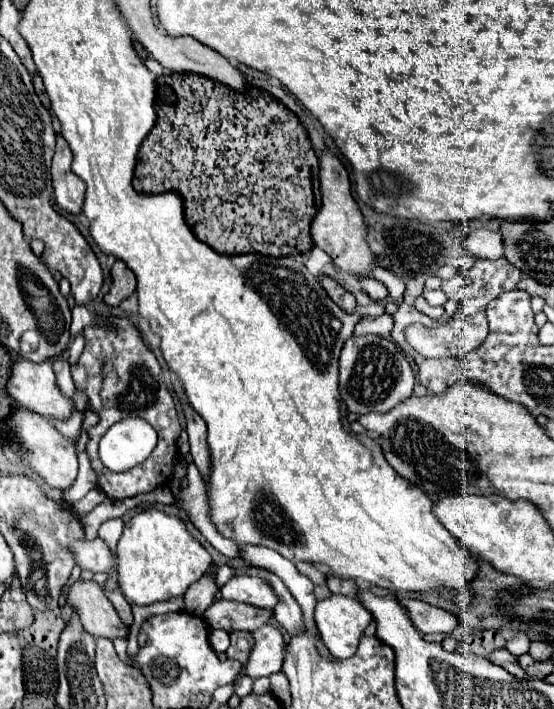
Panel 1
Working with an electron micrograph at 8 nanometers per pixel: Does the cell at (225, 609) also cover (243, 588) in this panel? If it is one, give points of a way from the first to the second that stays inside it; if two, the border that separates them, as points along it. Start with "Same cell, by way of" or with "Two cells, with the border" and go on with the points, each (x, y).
Two cells, with the border (223, 599), (232, 600), (235, 602), (244, 602), (245, 604), (256, 606), (257, 608), (264, 608), (265, 610), (273, 609)

